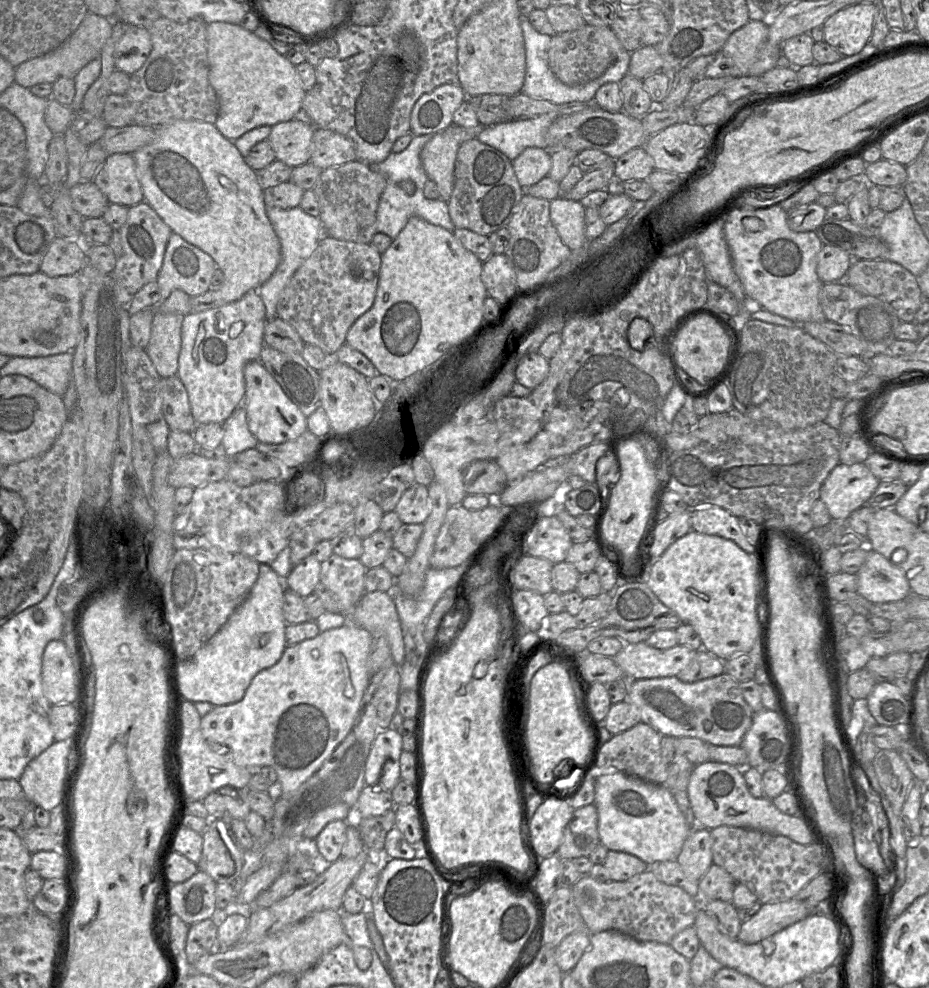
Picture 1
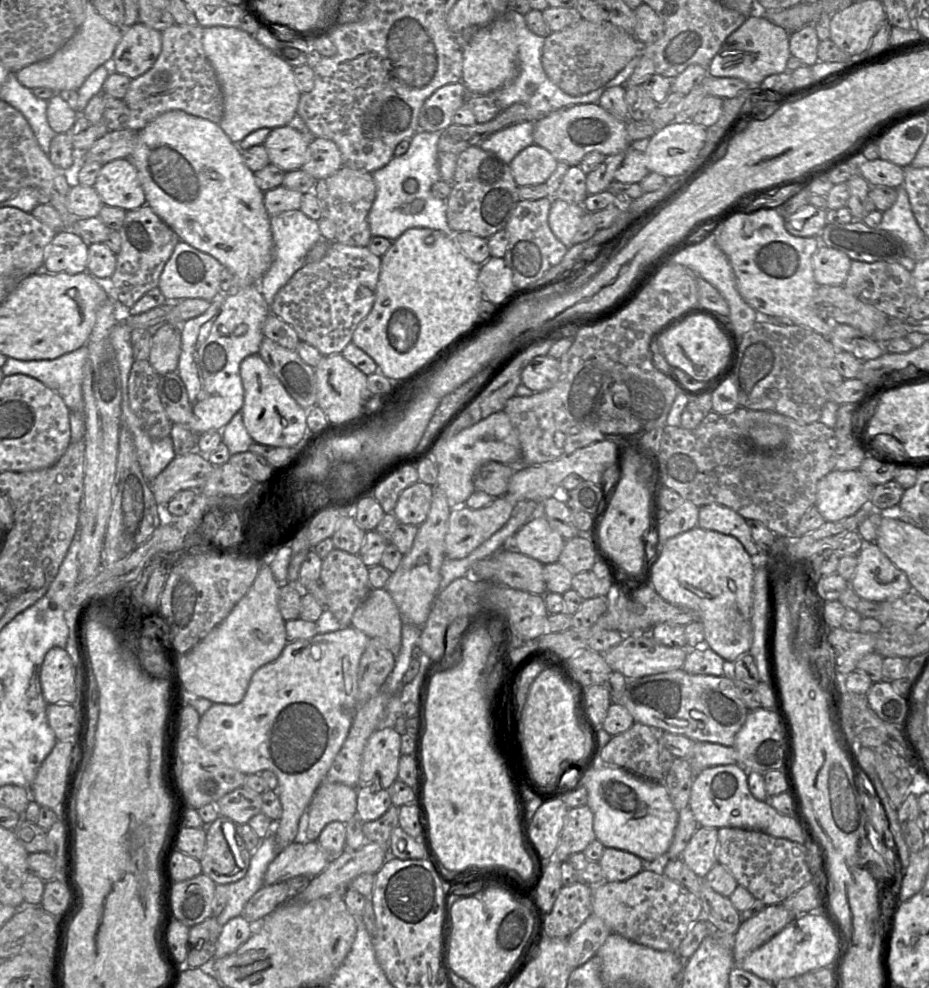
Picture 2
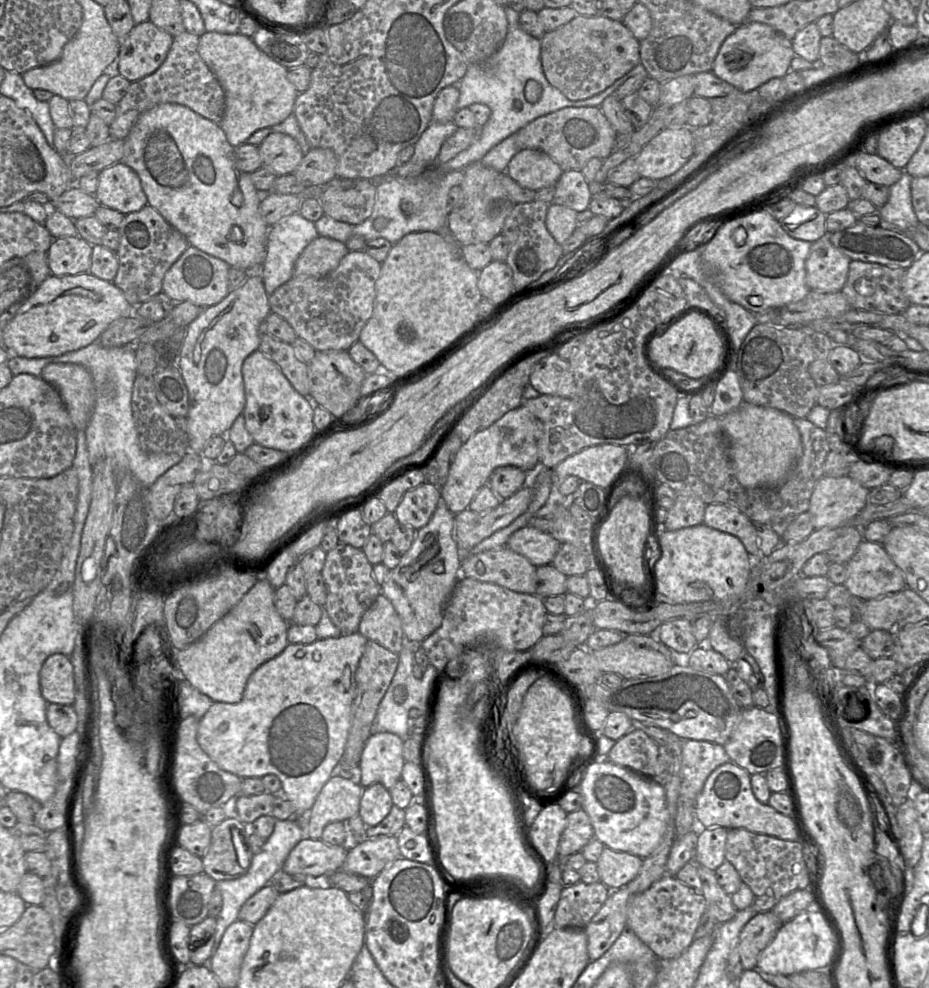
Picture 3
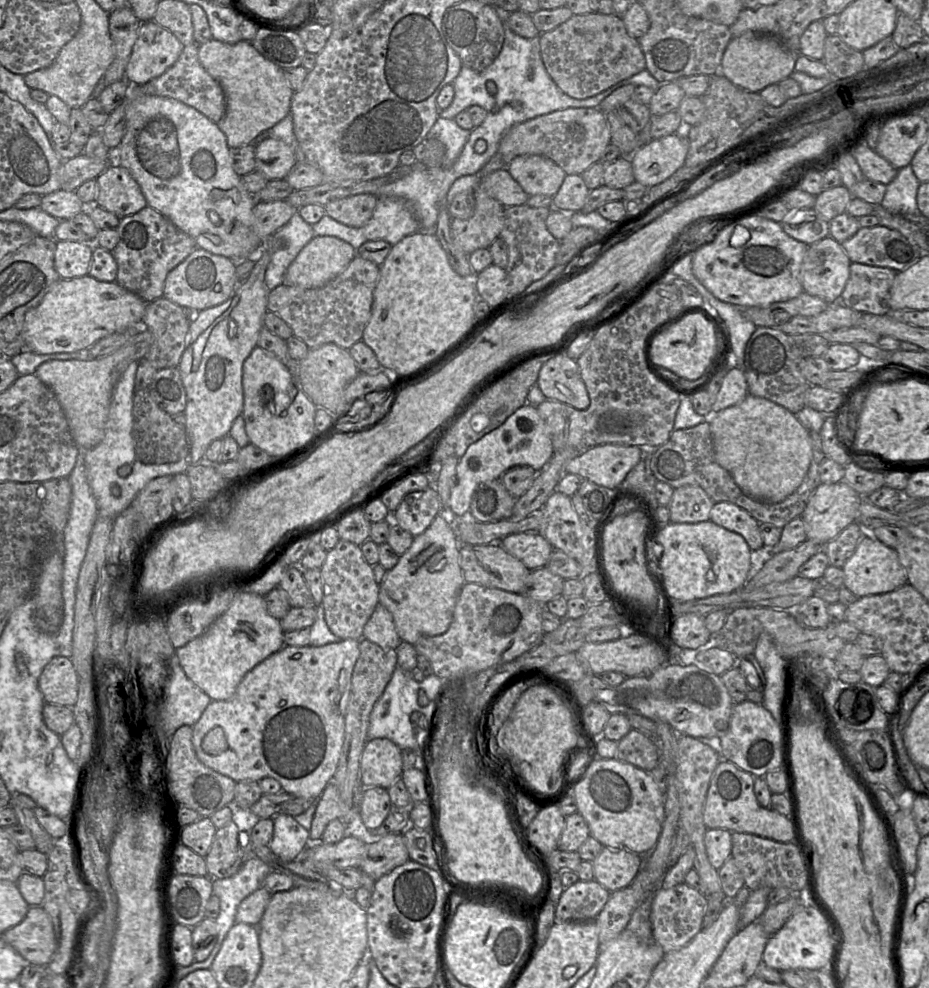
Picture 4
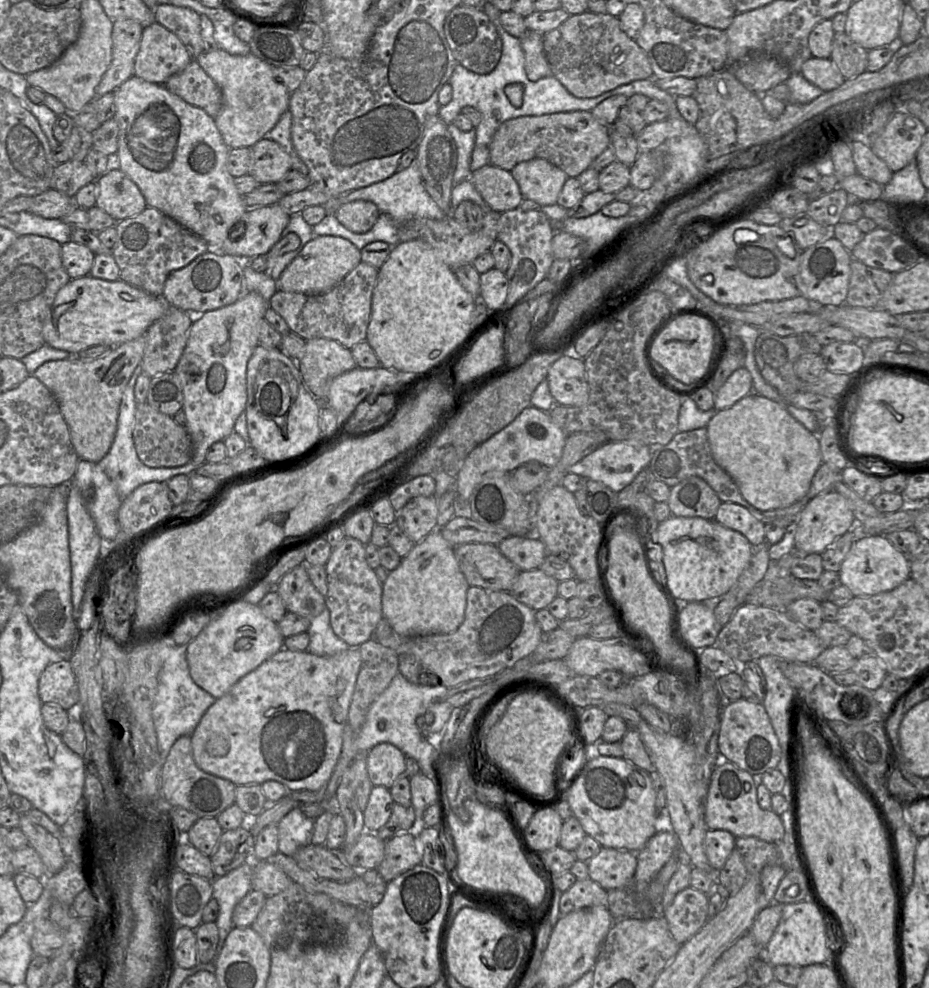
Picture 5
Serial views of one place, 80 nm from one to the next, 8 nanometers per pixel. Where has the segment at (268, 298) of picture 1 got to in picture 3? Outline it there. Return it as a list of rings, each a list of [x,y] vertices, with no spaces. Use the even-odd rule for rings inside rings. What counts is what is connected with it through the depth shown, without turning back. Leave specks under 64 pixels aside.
[[[300,213],[285,216],[270,226],[262,274],[269,296],[293,277],[298,257],[317,237],[315,224]]]

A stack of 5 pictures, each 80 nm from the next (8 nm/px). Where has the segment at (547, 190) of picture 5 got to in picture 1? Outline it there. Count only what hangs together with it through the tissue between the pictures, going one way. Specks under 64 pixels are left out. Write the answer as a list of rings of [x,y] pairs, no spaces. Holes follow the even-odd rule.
[[[528,147],[512,165],[519,184],[524,189],[529,188],[549,174],[552,167],[550,150]]]

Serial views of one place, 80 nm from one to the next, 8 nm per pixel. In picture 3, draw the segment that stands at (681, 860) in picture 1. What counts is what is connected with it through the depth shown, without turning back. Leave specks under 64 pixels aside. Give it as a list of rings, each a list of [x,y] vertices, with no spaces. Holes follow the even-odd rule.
[[[697,820],[697,829],[695,831],[698,833],[698,841],[693,861],[700,863],[710,870],[716,870],[726,860],[725,844],[728,830],[724,827],[701,828],[698,826]]]

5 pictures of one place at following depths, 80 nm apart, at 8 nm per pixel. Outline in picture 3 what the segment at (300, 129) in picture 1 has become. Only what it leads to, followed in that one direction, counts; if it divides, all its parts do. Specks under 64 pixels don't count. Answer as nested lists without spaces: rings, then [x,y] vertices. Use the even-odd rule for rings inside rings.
[[[271,132],[258,149],[262,166],[277,176],[293,173],[304,156],[298,142],[281,132]]]

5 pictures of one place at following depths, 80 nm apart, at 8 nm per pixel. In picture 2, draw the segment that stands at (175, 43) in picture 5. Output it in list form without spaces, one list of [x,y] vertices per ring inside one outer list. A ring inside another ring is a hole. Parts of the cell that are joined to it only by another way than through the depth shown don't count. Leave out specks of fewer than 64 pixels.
[[[137,22],[123,29],[110,59],[111,70],[134,79],[153,66],[161,48],[161,32]]]

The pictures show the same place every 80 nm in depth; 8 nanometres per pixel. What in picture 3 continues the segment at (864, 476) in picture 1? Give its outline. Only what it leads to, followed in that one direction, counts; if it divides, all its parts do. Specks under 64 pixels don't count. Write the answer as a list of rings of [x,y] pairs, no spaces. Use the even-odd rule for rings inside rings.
[[[849,475],[822,476],[814,487],[808,510],[814,530],[848,524],[868,503],[869,490]]]

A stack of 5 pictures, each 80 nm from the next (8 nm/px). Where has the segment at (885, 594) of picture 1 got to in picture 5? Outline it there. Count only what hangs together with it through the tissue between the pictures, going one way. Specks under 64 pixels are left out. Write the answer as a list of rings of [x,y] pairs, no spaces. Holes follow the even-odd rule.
[[[885,535],[860,536],[842,562],[839,575],[854,597],[877,595],[897,588],[910,578],[910,557],[896,549]]]

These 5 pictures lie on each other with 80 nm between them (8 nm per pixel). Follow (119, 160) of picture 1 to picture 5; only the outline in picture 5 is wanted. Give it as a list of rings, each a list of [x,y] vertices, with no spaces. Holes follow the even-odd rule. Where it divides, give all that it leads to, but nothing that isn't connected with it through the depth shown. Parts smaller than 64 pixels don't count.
[[[112,166],[96,179],[95,205],[121,221],[141,213],[147,203],[138,186],[122,170]]]

